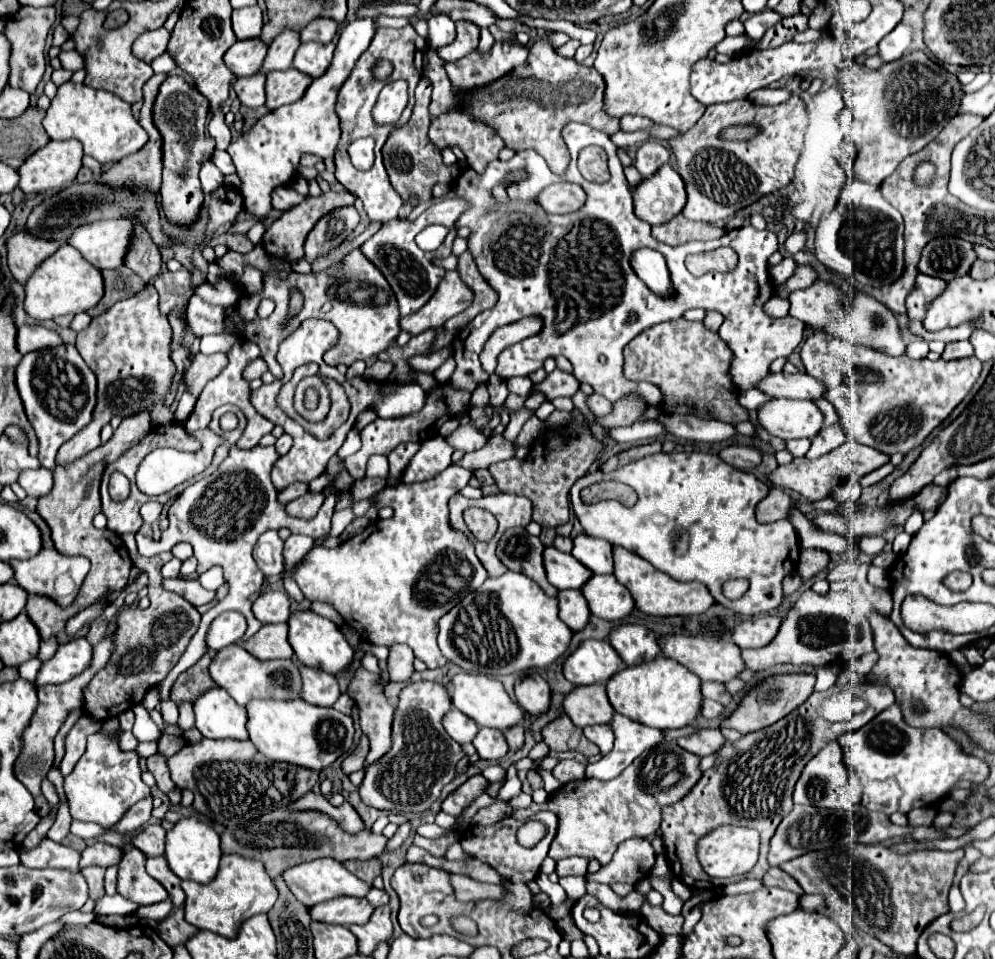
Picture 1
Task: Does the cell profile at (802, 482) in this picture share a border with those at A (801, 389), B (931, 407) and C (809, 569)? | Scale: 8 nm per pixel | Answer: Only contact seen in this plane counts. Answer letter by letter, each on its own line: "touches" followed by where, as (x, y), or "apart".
A: apart
B: touches (872, 447)
C: apart

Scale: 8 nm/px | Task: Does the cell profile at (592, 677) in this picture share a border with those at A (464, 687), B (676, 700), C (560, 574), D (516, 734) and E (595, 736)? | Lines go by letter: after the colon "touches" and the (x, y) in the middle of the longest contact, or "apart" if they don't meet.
A: apart
B: touches (613, 674)
C: apart
D: apart
E: apart

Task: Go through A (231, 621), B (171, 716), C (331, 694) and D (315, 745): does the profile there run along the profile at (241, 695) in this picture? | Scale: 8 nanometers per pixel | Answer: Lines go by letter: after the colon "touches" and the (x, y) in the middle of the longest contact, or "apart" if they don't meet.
A: touches (226, 645)
B: apart
C: touches (300, 679)
D: touches (272, 699)

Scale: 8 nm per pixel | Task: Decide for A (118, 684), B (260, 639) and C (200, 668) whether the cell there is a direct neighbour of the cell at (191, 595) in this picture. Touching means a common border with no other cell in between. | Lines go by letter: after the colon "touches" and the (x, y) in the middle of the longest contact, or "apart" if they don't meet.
A: touches (177, 594)
B: apart
C: apart

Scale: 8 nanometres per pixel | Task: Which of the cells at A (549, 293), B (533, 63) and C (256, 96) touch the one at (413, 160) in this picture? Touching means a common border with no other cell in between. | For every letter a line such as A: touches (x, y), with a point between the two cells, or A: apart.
A: touches (457, 176)
B: touches (430, 96)
C: apart

